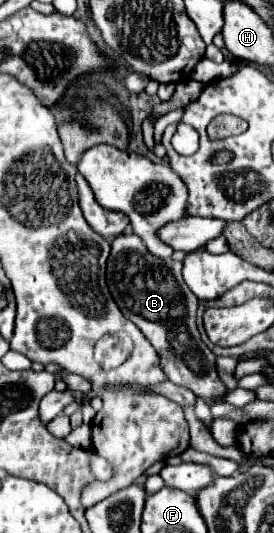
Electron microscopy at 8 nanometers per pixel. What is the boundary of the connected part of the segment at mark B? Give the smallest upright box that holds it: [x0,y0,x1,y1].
[107,233,225,403]

